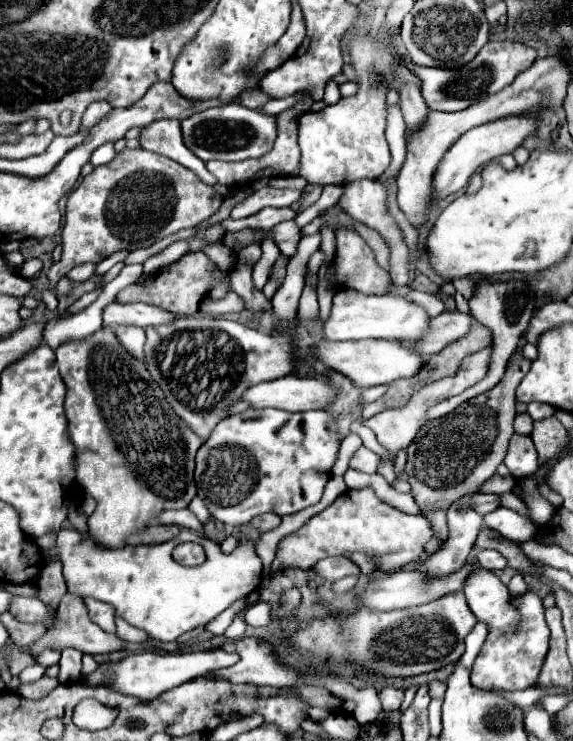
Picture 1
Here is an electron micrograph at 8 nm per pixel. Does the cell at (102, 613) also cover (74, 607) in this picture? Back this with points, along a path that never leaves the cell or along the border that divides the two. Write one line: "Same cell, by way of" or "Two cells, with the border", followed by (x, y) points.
Two cells, with the border (84, 599), (86, 607), (88, 608), (89, 618), (96, 625), (99, 625), (103, 630), (105, 630), (105, 632), (115, 633)

